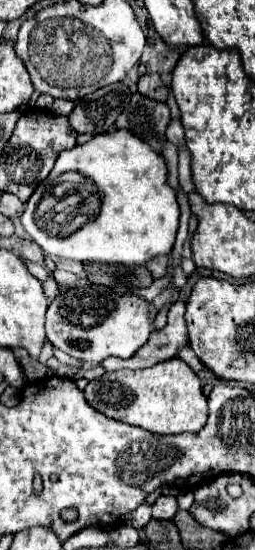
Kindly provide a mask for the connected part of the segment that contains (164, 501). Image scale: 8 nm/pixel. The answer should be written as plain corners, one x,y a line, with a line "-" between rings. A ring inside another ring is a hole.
160,495
156,499
156,503
152,505
152,517
154,519
174,519
174,513
176,511
178,511
178,505
176,505
176,499
174,497

